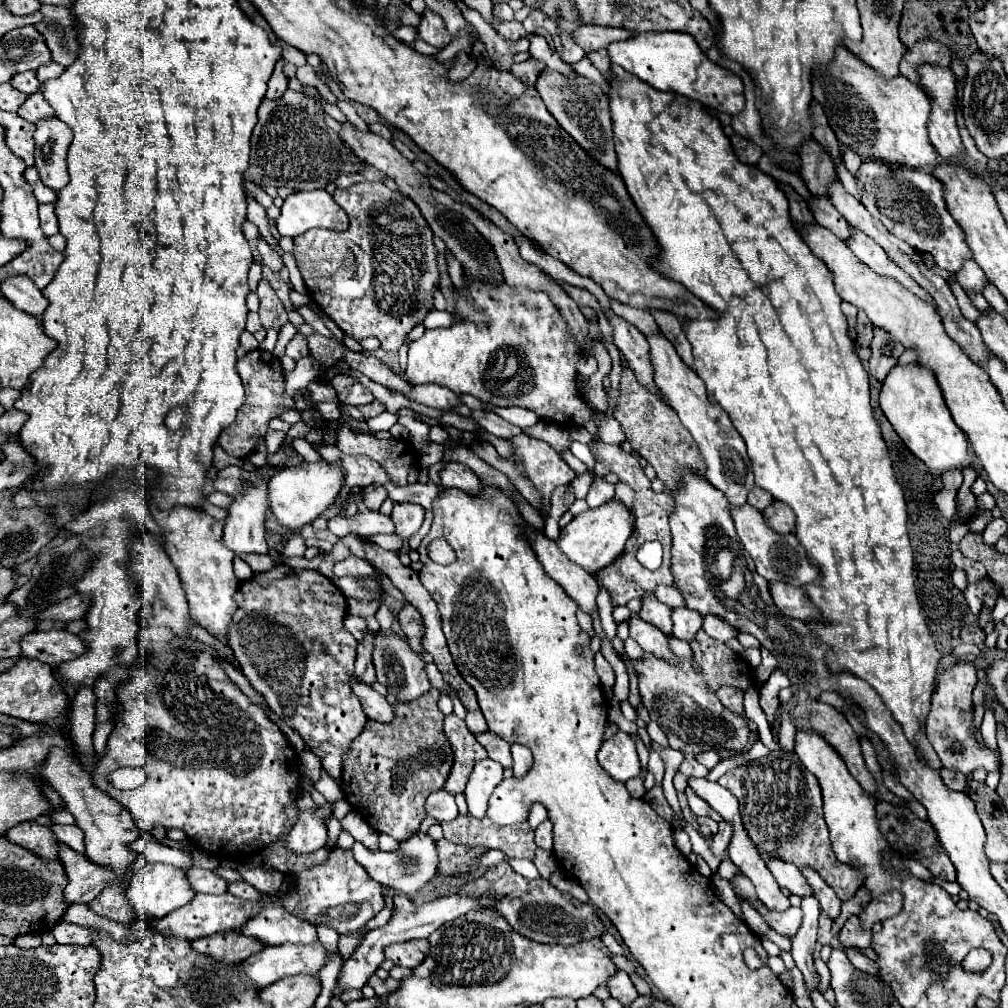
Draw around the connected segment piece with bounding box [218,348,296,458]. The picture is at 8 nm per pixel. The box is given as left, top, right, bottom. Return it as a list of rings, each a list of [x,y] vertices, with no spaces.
[[[260,348],[246,352],[242,358],[238,358],[236,370],[242,378],[244,390],[246,390],[246,400],[244,406],[238,410],[238,416],[230,428],[224,428],[218,442],[220,446],[236,456],[236,458],[246,458],[248,454],[254,452],[256,442],[266,436],[268,432],[268,420],[274,416],[282,416],[288,410],[296,410],[294,400],[286,396],[284,392],[284,370],[280,364],[280,358],[276,358],[272,352],[264,352]]]

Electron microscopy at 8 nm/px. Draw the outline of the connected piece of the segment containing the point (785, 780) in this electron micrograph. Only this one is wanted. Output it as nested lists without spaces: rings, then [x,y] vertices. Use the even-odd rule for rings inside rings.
[[[770,752],[766,758],[752,760],[736,770],[726,772],[718,784],[728,788],[740,802],[740,816],[746,834],[766,860],[780,858],[802,866],[810,864],[822,880],[834,888],[840,900],[850,900],[864,884],[864,872],[850,864],[840,864],[832,852],[828,828],[822,814],[822,794],[818,780],[798,760],[794,752]]]

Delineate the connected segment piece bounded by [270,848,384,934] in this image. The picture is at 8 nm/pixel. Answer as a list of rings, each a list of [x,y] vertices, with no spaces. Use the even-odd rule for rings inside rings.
[[[342,848],[330,850],[330,860],[322,866],[306,868],[300,874],[288,874],[284,878],[282,890],[276,896],[270,896],[270,900],[282,904],[288,912],[312,924],[316,922],[328,924],[338,934],[362,928],[370,918],[374,918],[384,908],[382,886],[370,880],[366,870],[354,860],[352,850]]]

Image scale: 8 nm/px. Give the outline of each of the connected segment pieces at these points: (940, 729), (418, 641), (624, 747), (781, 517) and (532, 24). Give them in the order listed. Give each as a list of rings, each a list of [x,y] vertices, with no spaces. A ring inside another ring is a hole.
[[[958,662],[952,668],[946,668],[940,676],[938,688],[932,694],[932,708],[928,714],[928,730],[926,736],[930,744],[934,746],[936,754],[940,756],[942,764],[946,768],[960,770],[962,774],[972,774],[976,768],[986,768],[988,772],[1000,768],[1000,758],[994,750],[990,750],[982,736],[980,730],[974,730],[972,718],[974,718],[974,708],[972,708],[972,690],[976,686],[976,668],[970,662]]]
[[[406,604],[402,606],[402,610],[398,612],[398,622],[400,622],[400,628],[408,640],[408,644],[416,650],[416,652],[426,652],[422,648],[422,638],[424,638],[424,622],[422,622],[422,616],[418,614],[418,610],[412,606],[412,604]]]
[[[618,730],[598,750],[598,764],[618,782],[626,782],[640,774],[640,760],[636,754],[634,740]]]
[[[772,502],[766,510],[764,510],[764,516],[768,520],[768,524],[780,532],[780,534],[790,534],[796,526],[796,518],[794,518],[794,512],[790,506],[786,506],[784,502]]]
[[[531,10],[527,18],[522,22],[528,33],[534,33],[536,28],[546,29],[552,37],[558,54],[562,54],[562,43],[557,35],[557,26],[553,20],[550,20],[541,10]]]

